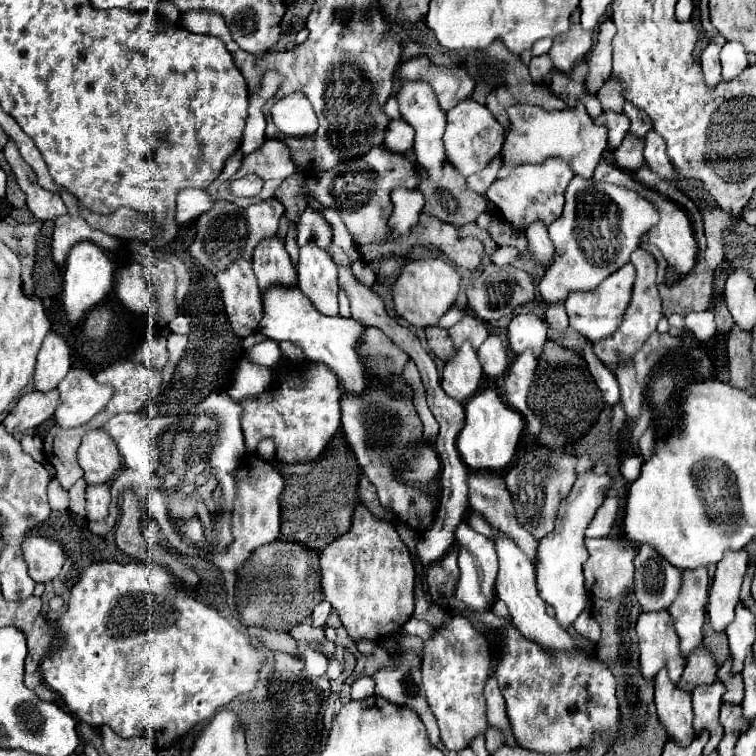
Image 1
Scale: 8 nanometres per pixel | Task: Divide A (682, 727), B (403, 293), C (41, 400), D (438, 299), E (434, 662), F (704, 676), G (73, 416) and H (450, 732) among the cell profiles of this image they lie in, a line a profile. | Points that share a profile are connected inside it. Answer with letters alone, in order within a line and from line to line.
A
B D
C
E H
F
G

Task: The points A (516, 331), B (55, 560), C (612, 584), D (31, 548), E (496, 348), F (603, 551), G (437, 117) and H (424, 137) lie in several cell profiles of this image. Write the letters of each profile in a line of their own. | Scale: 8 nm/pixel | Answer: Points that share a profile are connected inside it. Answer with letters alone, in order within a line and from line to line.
A
B D
C F
E
G H

